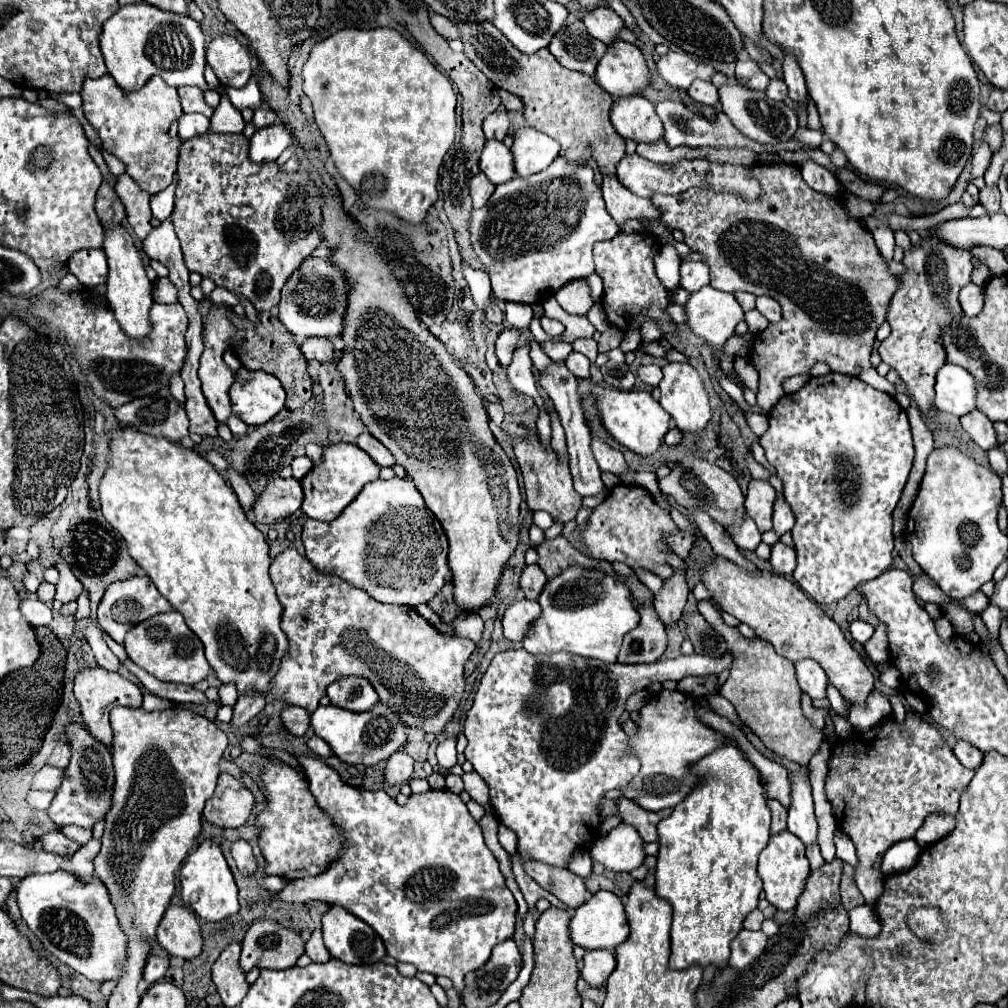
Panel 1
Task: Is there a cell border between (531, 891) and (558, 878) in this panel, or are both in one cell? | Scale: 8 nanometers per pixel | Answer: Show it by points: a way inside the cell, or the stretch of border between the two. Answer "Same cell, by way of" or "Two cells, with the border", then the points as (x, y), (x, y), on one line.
Two cells, with the border (516, 854), (520, 857), (525, 873), (543, 889), (555, 895), (566, 908)

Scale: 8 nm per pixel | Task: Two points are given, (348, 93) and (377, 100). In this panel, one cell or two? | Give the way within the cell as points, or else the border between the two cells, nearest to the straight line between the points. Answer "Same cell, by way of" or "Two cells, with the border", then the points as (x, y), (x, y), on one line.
Same cell, by way of (360, 100)

